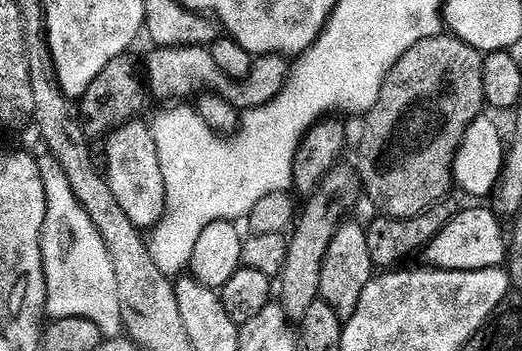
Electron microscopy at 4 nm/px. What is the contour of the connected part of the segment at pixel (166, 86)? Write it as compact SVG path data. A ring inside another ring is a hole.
M189 44L183 48L158 46L153 50L155 52L146 60L144 84L150 96L152 94L158 100L174 100L170 102L186 102L189 96L197 98L214 92L239 110L259 108L282 93L292 69L288 62L286 65L285 55L260 56L255 59L250 75L242 83L235 83L224 74L224 70L220 70L220 66L216 66L216 58L212 58L209 47Z

